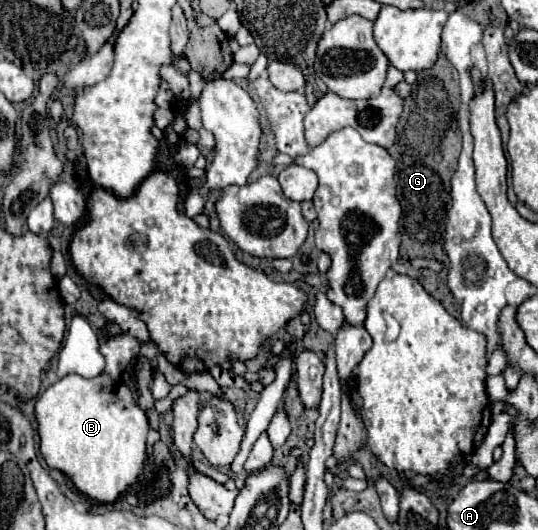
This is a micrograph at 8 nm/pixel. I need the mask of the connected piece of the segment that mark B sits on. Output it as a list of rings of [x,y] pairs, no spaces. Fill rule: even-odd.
[[[131,335],[111,337],[99,347],[101,355],[105,357],[105,369],[101,375],[93,379],[79,377],[77,373],[69,373],[63,379],[59,379],[55,385],[51,385],[41,397],[37,397],[35,403],[35,417],[37,417],[37,431],[41,439],[41,455],[49,469],[59,469],[65,473],[75,489],[89,497],[95,503],[115,503],[121,495],[129,491],[131,485],[137,483],[137,479],[143,473],[145,467],[145,443],[147,433],[151,429],[149,417],[143,407],[137,405],[131,389],[131,381],[135,379],[135,361],[139,355],[139,341]]]

